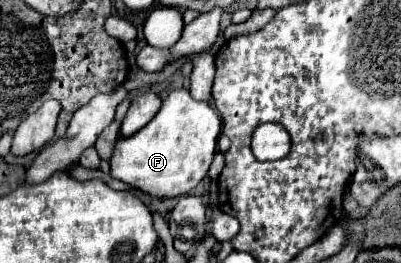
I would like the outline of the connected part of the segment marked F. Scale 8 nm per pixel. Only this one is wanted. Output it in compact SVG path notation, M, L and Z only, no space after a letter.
M175 89L163 101L163 107L151 123L135 135L119 137L115 141L111 177L157 199L187 195L207 175L219 133L221 119L217 111L205 101L195 101L187 89Z

